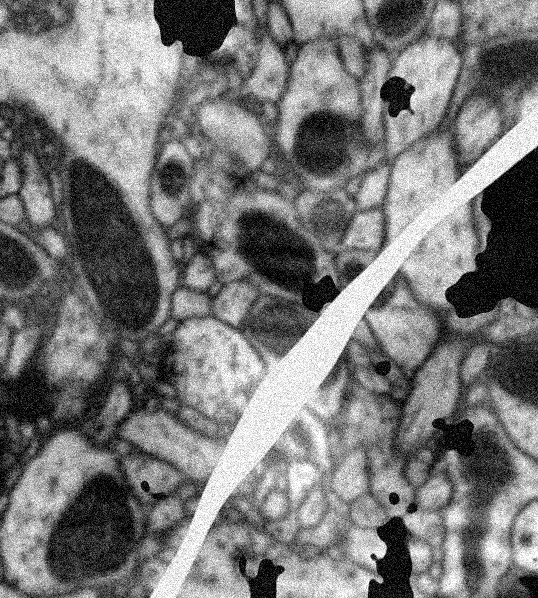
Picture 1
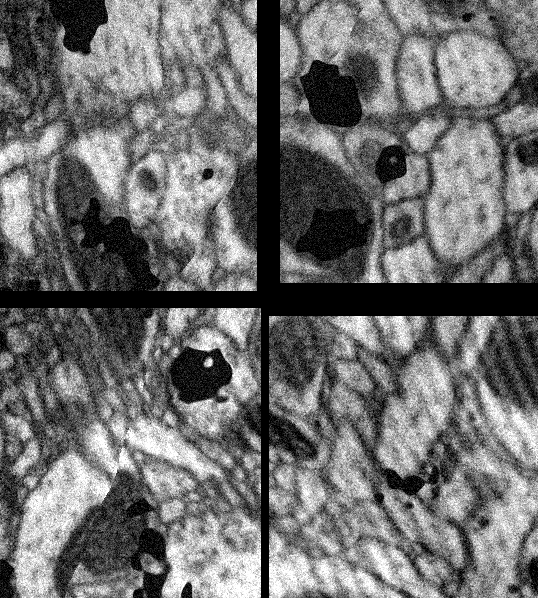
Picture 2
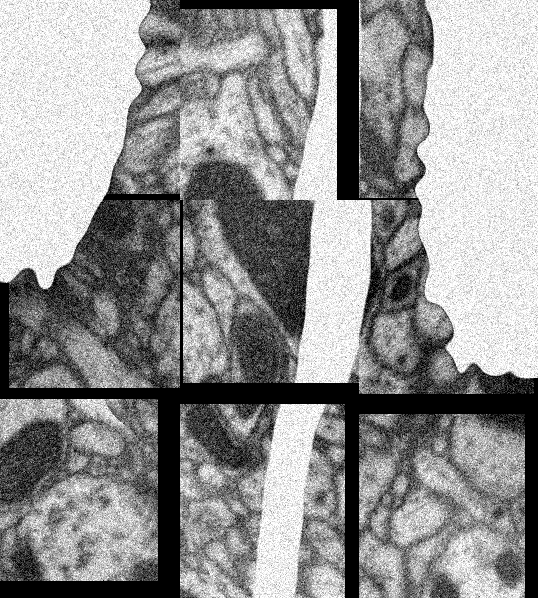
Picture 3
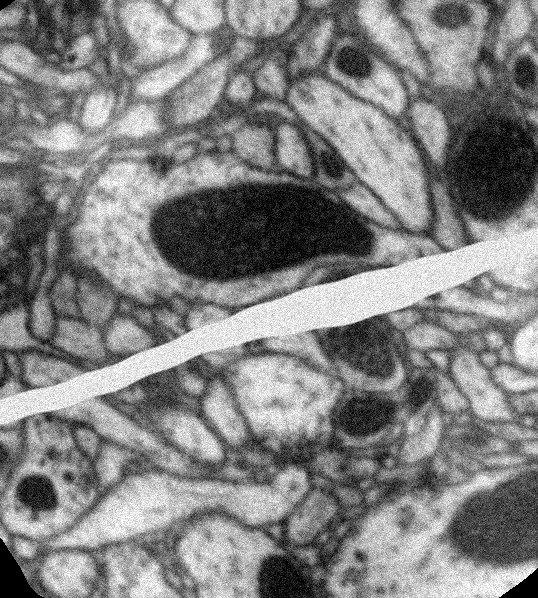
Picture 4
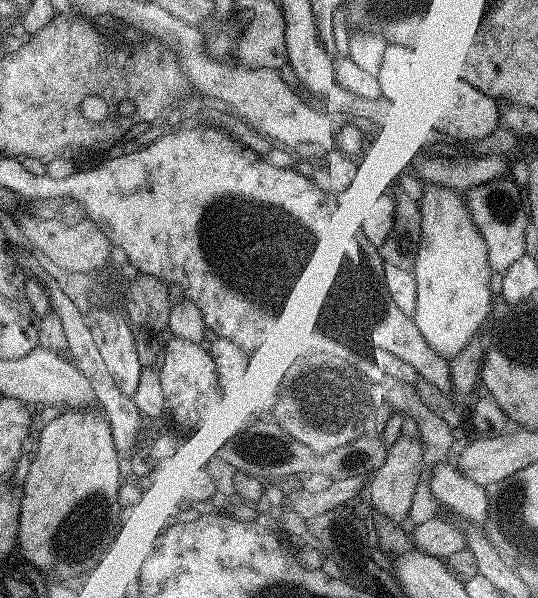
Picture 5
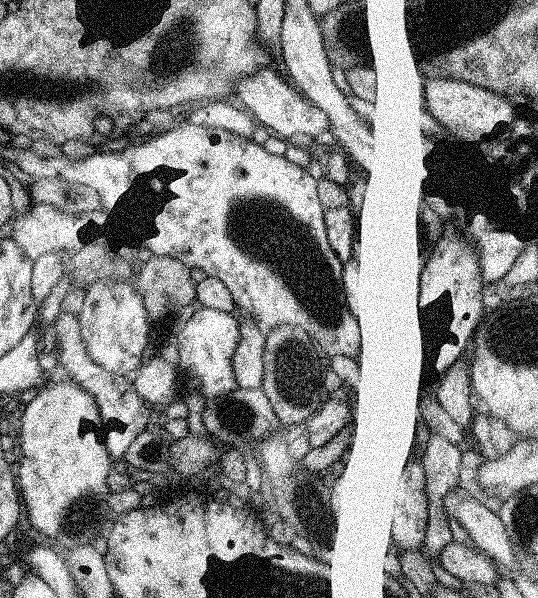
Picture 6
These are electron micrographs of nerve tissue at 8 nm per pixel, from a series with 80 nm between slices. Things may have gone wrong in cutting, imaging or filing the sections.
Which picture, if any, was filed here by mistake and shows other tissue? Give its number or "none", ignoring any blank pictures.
none

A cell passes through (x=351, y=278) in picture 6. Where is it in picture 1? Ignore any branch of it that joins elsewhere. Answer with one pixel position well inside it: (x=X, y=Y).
(x=403, y=332)

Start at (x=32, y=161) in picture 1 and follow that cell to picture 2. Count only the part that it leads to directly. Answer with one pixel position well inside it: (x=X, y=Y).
(x=16, y=218)

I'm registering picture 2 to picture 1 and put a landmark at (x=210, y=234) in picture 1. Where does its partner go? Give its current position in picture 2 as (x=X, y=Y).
(x=193, y=236)

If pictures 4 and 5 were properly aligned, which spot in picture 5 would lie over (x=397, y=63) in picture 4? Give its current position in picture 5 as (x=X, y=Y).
(x=535, y=228)

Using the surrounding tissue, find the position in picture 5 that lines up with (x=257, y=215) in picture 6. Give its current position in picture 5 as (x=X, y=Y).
(x=249, y=230)

